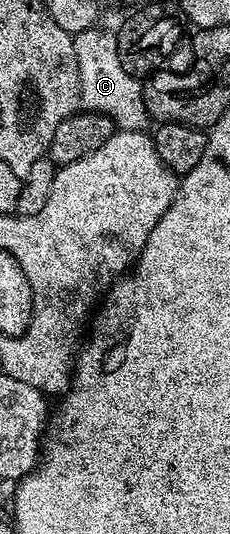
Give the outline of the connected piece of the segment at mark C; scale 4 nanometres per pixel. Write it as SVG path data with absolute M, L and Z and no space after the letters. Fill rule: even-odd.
M97 25L79 31L72 36L74 41L74 57L78 57L78 73L80 74L80 102L83 110L96 111L100 115L110 117L121 131L148 131L150 116L146 109L146 87L135 75L122 69L122 57L118 57L118 41L116 31L103 31Z

